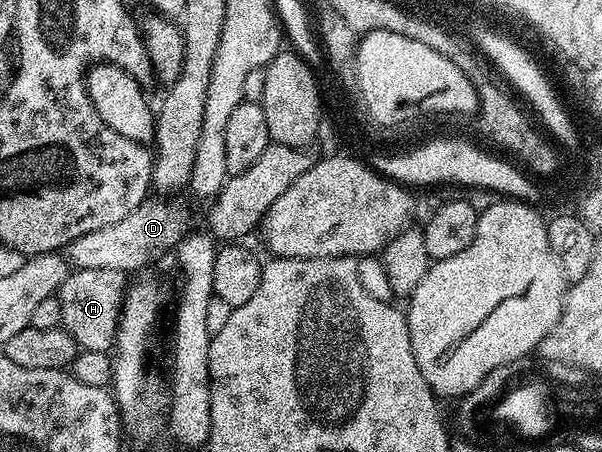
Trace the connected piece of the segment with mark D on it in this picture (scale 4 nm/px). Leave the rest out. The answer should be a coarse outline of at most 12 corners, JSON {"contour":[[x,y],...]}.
{"contour":[[145,200],[65,246],[70,266],[124,273],[174,250],[179,203]]}

